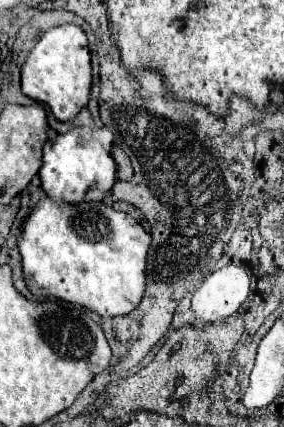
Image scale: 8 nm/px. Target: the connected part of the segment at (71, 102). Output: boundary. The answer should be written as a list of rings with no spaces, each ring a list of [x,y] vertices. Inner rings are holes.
[[[65,24],[45,32],[21,68],[21,86],[25,96],[35,102],[47,104],[57,120],[73,120],[79,110],[87,106],[93,86],[89,40],[83,28],[75,24]]]

